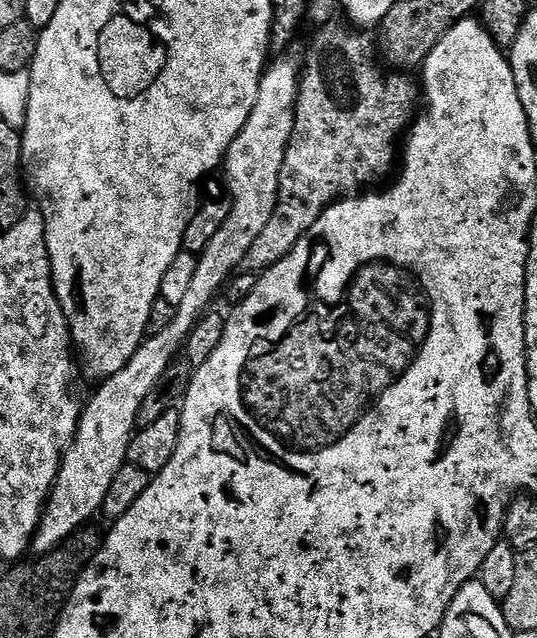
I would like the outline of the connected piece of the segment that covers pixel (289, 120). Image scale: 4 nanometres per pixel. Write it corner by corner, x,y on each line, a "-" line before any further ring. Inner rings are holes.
280,59
274,63
260,78
258,101
254,101
254,109
242,133
238,133
230,145
222,164
222,171
228,174
227,194
230,196
226,221
222,229
210,237
210,245
199,252
194,278
187,289
186,298
175,307
176,312
170,325
166,325
162,333
148,335
134,357
130,357
130,361
126,361
118,373
103,380
99,384
100,388
93,393
92,400
89,403
87,400
83,406
76,436
64,455
64,464
60,467
48,506
44,508
44,516
40,519
36,538
32,541
31,550
36,551
37,556
56,550
75,531
85,526
95,511
97,514
103,508
106,493
110,485
114,485
114,477
118,477
118,469
122,469
128,462
128,450
138,427
136,418
139,417
144,402
151,397
160,378
167,373
172,358
181,354
194,325
213,306
212,298
224,291
225,284
230,279
228,274
243,264
250,245
254,245
258,233
262,233
266,221
276,208
280,194
280,170
288,148
288,138
294,129
302,67
292,59

